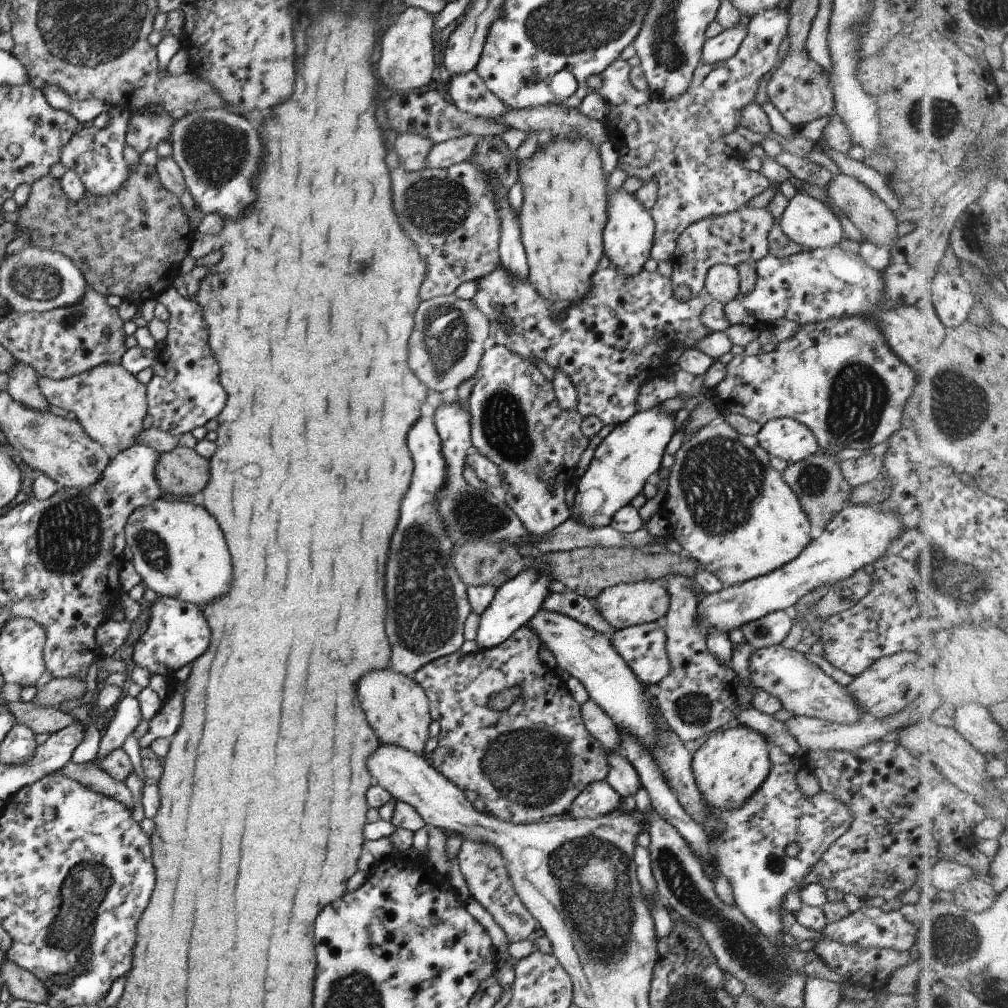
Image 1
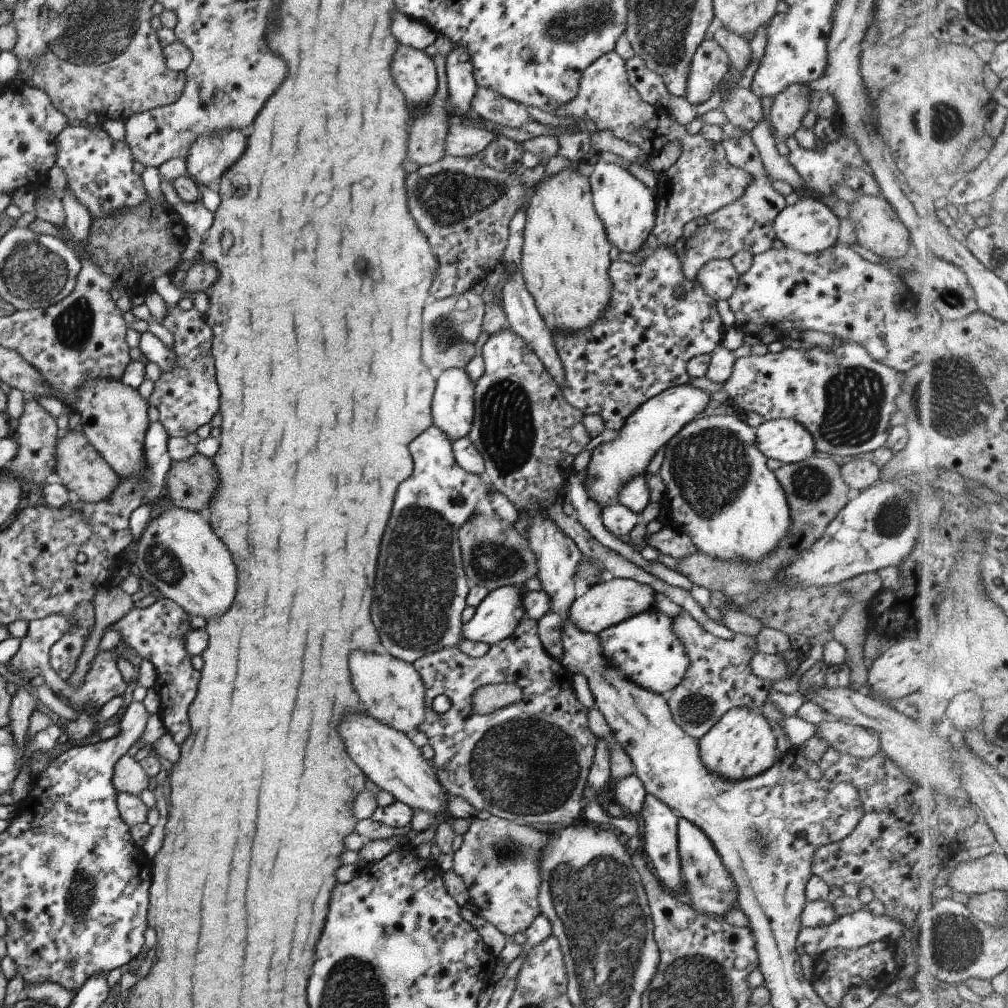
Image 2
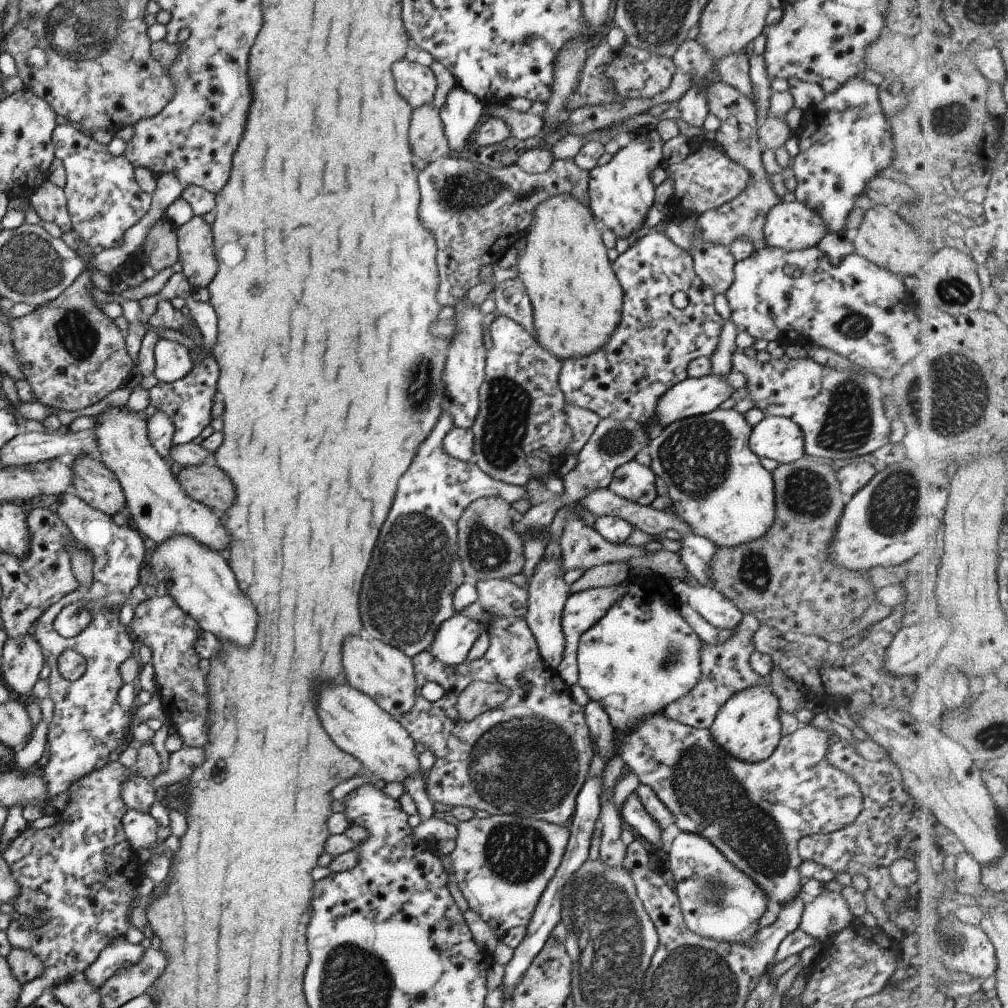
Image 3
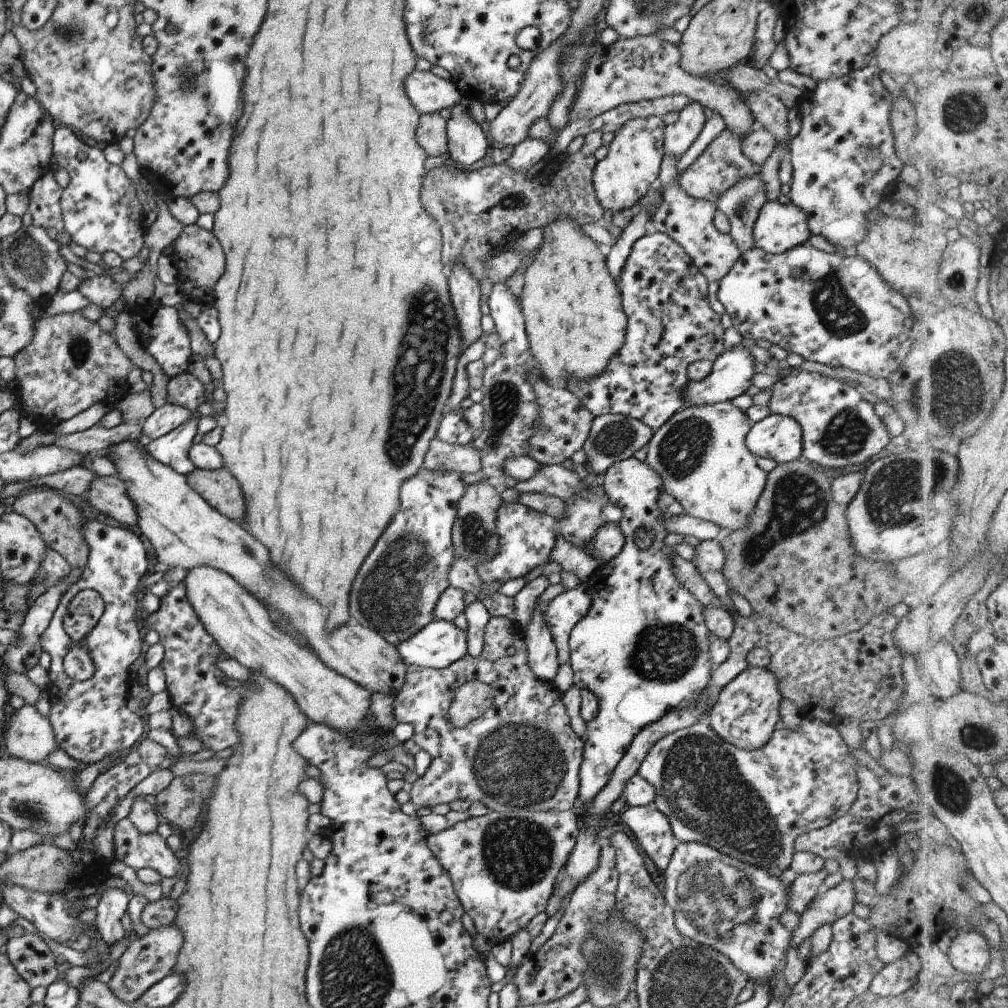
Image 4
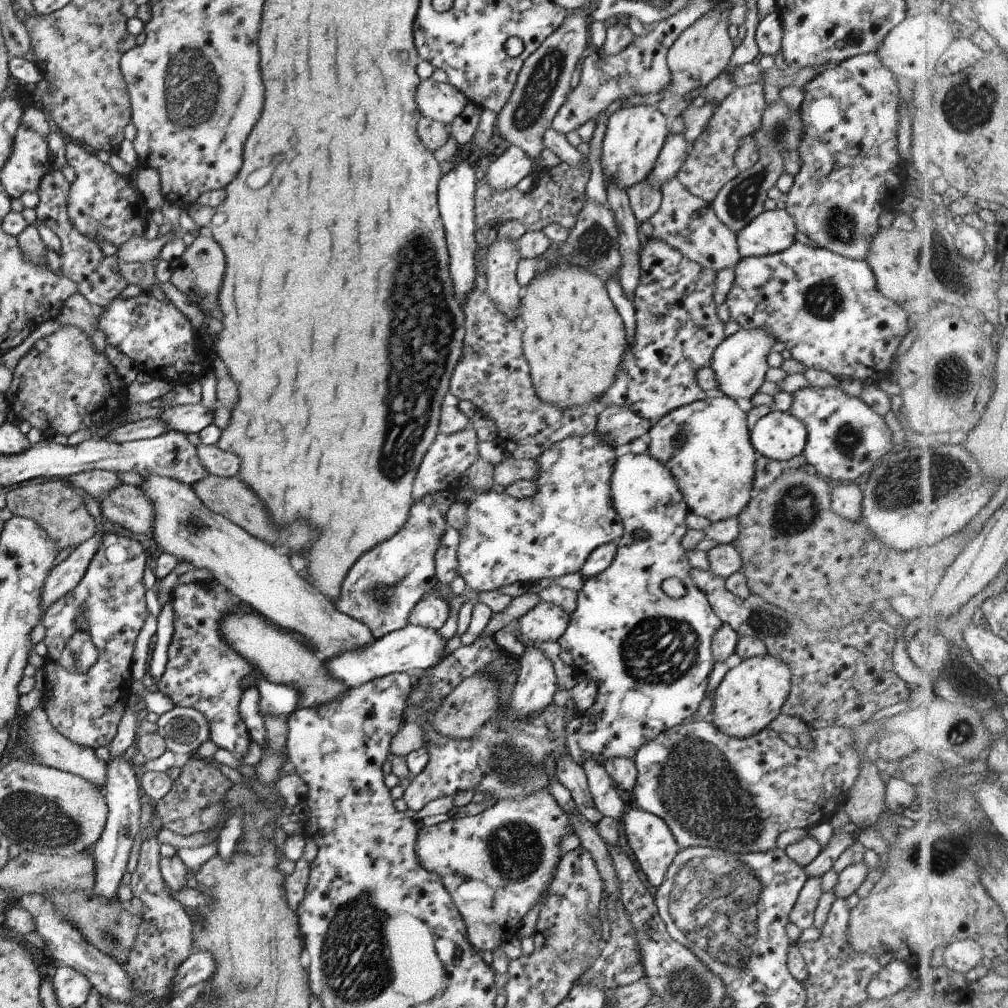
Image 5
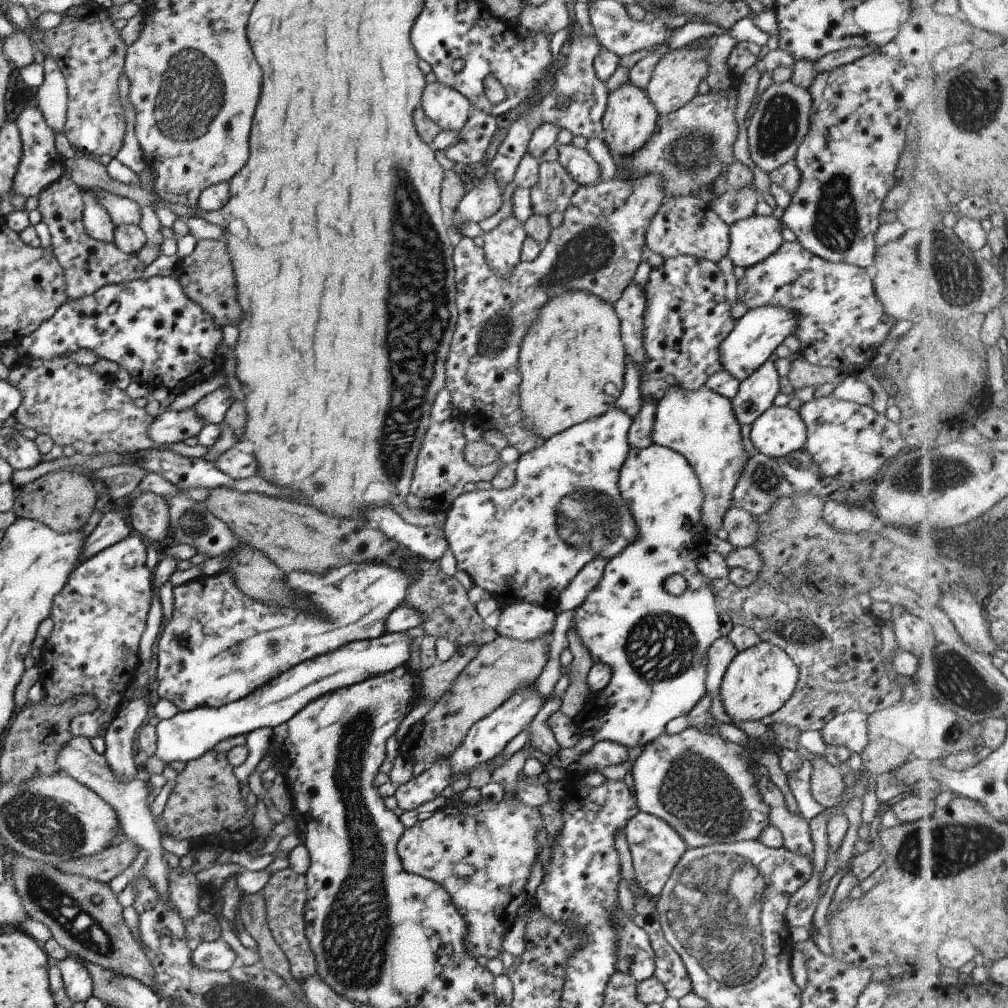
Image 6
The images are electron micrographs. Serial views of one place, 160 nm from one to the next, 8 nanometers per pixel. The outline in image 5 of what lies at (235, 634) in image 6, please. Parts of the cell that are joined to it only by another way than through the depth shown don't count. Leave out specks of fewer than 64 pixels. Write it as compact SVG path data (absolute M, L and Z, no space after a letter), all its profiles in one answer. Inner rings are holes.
M447 490L431 493L422 496L420 500L412 501L404 525L401 525L391 538L376 544L360 556L347 571L347 576L340 584L340 595L333 604L339 612L368 626L375 640L407 625L414 604L436 588L438 580L435 576L434 554L447 527L446 512L454 500L455 496ZM188 583L176 586L169 600L172 608L173 632L167 649L167 662L162 675L156 683L157 690L169 697L175 707L191 707L204 714L211 732L211 742L218 748L228 750L236 757L245 755L251 741L246 726L238 711L242 692L249 686L255 685L261 676L252 669L248 661L241 658L222 638L218 630L218 622L227 613L253 611L249 606L239 602L223 586L217 584L213 588L205 588L201 584ZM248 676L250 682L243 684L243 678Z

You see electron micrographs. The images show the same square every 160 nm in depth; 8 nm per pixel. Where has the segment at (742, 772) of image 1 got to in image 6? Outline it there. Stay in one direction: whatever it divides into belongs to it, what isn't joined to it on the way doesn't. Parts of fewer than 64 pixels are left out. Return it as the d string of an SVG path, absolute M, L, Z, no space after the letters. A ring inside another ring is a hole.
M765 641L738 652L727 665L719 685L721 706L732 722L760 721L779 710L791 696L798 679L797 667L780 649Z

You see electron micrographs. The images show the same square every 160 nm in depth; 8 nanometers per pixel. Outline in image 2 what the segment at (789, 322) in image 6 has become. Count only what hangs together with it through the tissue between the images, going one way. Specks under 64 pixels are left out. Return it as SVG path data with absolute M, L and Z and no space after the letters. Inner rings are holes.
M686 383L663 390L639 406L635 413L623 422L622 428L613 440L603 442L592 450L591 459L582 472L581 479L587 496L599 504L600 510L616 502L615 498L621 486L625 486L625 482L629 482L631 478L645 474L645 468L657 450L663 447L669 438L677 434L685 424L696 419L697 414L707 408L709 400L711 400L709 392L703 392Z

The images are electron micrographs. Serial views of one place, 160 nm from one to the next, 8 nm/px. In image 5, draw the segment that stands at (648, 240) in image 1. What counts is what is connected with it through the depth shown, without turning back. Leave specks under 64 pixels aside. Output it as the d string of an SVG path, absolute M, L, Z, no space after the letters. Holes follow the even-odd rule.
M653 105L619 108L609 116L599 154L602 176L620 189L645 179L654 167L664 138L668 133L667 119Z

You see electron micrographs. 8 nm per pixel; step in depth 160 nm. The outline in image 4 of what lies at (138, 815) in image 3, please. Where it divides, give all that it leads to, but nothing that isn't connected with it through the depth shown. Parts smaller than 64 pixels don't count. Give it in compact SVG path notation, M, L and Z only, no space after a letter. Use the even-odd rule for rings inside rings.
M128 817L114 825L112 850L116 862L134 870L149 867L161 877L171 878L179 867L179 860L157 831L141 834Z

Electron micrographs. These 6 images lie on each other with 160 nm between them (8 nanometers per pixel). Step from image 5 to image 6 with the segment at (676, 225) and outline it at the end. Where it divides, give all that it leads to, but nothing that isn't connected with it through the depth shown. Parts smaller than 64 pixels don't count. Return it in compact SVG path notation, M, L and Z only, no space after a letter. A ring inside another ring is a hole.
M697 195L665 197L644 232L648 252L659 254L663 259L689 255L717 264L728 253L729 241L728 226L715 214L711 203Z

